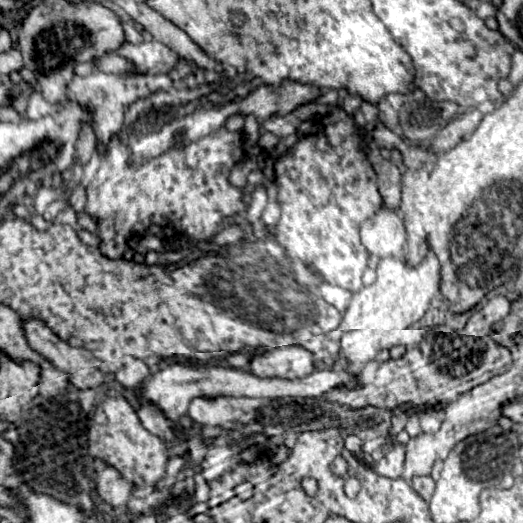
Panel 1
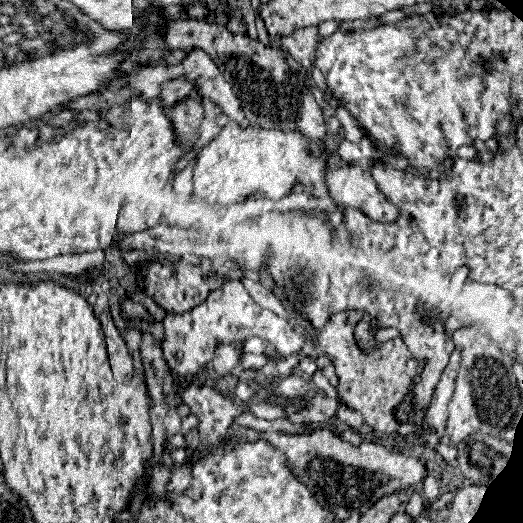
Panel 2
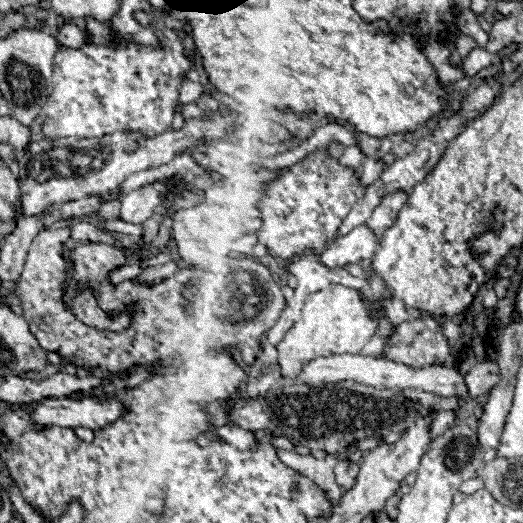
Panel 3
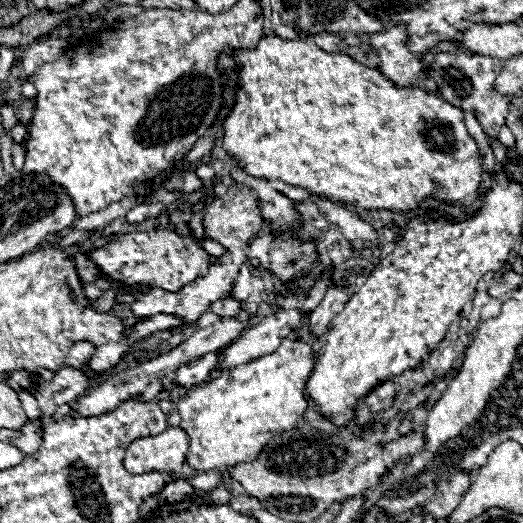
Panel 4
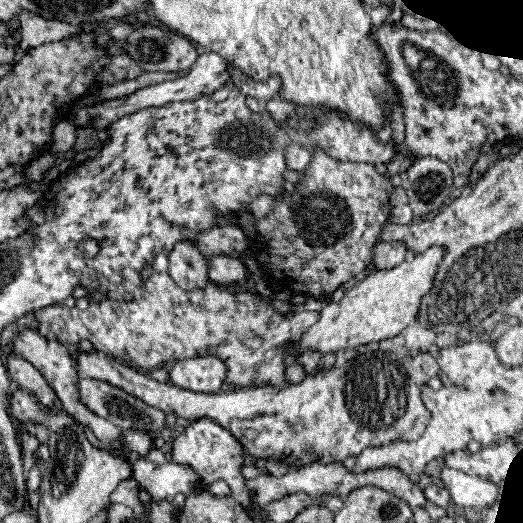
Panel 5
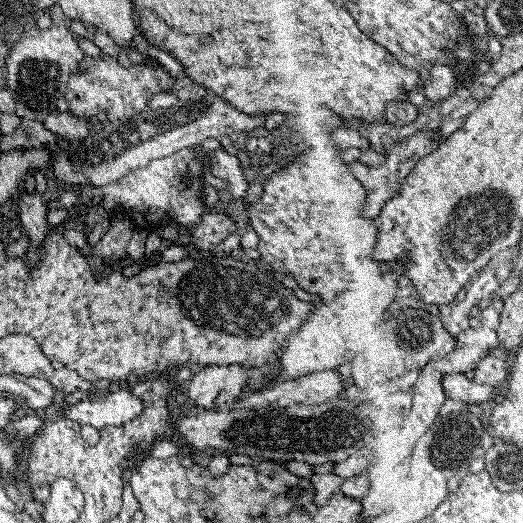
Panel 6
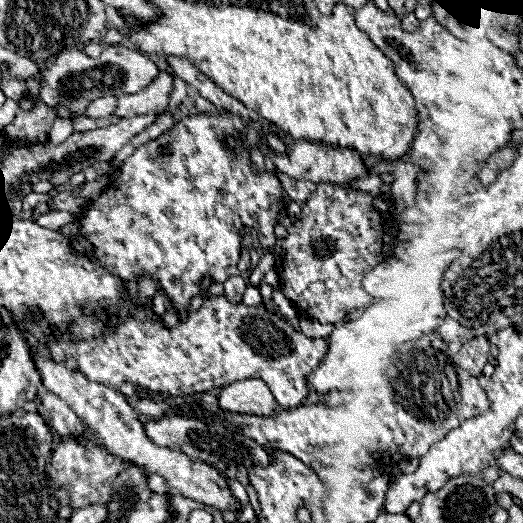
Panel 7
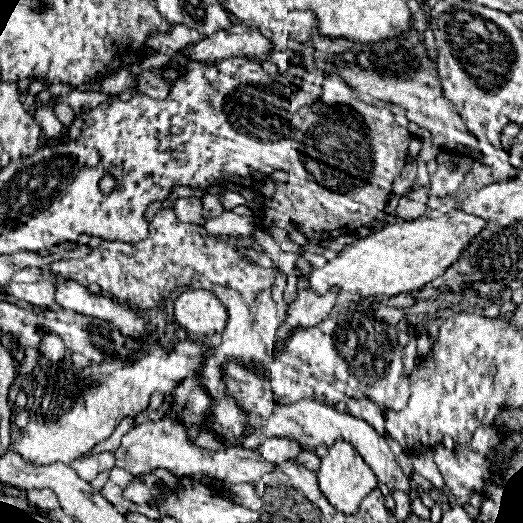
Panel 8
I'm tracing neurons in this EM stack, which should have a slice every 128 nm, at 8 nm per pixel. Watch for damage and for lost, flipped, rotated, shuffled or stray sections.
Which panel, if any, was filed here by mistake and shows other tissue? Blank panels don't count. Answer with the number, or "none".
none

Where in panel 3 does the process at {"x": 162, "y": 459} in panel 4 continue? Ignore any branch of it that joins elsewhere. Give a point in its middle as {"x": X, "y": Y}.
{"x": 219, "y": 377}

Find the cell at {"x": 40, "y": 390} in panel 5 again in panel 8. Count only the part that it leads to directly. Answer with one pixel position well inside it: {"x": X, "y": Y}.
{"x": 52, "y": 348}

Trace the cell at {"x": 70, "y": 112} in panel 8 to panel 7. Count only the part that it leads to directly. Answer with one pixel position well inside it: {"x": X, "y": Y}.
{"x": 29, "y": 269}

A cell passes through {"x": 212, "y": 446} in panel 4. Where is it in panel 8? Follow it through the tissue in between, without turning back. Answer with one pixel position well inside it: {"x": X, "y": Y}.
{"x": 401, "y": 257}

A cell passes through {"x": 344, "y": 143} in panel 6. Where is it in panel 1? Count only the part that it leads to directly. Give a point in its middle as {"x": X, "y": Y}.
{"x": 482, "y": 207}

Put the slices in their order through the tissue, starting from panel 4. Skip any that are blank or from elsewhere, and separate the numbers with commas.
4, 2, 3, 6, 1, 7, 5, 8

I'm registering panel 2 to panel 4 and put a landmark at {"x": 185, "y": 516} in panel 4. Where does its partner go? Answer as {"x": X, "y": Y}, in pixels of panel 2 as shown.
{"x": 385, "y": 122}

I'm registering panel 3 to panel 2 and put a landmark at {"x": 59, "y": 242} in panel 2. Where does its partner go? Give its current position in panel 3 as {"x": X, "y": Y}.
{"x": 450, "y": 183}

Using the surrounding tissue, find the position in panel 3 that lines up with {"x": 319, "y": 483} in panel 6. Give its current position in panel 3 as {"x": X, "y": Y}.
{"x": 314, "y": 463}

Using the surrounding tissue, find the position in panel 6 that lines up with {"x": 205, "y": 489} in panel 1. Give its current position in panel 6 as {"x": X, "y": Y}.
{"x": 141, "y": 506}

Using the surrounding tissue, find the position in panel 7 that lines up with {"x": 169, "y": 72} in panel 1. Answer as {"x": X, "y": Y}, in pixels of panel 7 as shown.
{"x": 193, "y": 108}

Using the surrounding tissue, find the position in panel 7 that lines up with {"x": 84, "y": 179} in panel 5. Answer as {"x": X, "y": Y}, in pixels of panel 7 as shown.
{"x": 107, "y": 208}

